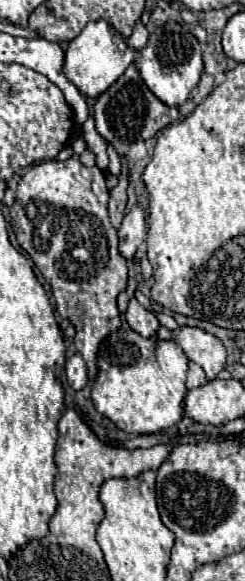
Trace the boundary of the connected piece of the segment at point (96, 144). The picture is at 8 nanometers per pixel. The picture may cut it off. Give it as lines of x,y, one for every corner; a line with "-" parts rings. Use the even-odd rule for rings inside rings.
92,116
82,124
82,138
84,138
88,150
92,150
92,154
96,154
96,166
100,170
104,170
108,166
108,154
106,154
108,142
96,132
94,118

